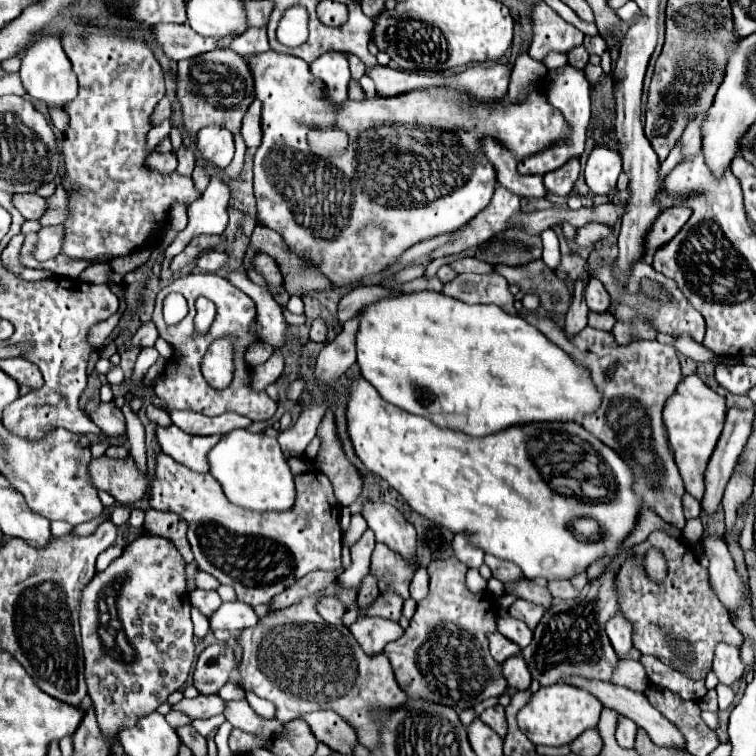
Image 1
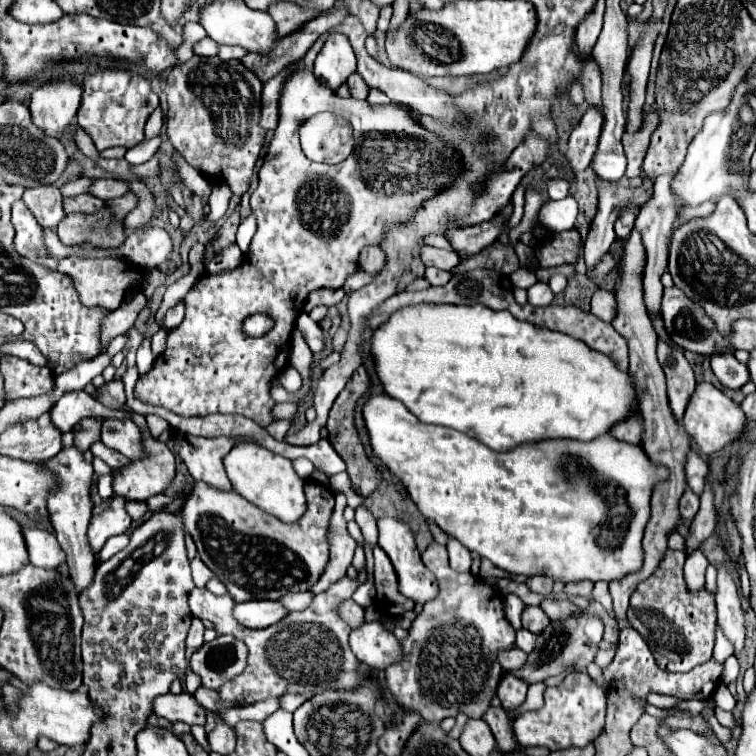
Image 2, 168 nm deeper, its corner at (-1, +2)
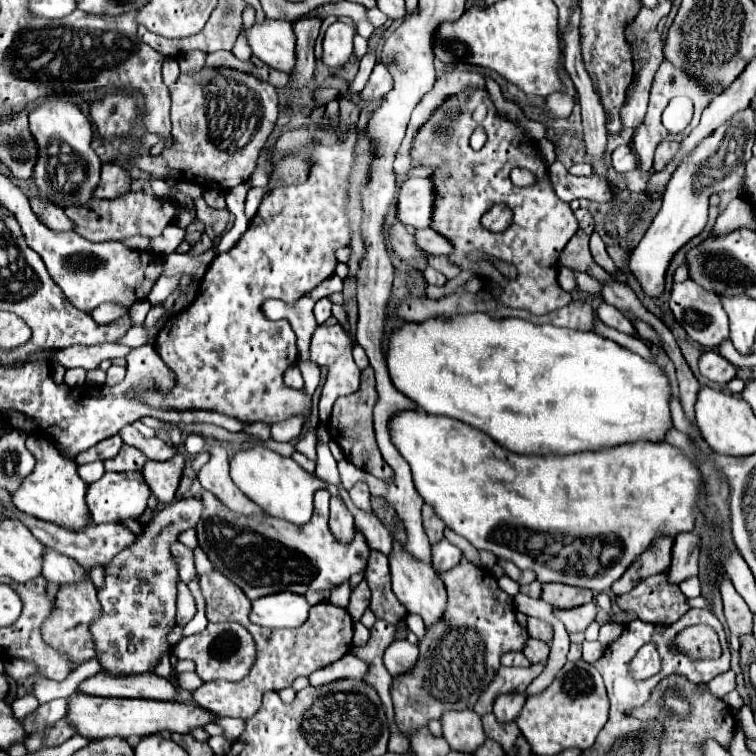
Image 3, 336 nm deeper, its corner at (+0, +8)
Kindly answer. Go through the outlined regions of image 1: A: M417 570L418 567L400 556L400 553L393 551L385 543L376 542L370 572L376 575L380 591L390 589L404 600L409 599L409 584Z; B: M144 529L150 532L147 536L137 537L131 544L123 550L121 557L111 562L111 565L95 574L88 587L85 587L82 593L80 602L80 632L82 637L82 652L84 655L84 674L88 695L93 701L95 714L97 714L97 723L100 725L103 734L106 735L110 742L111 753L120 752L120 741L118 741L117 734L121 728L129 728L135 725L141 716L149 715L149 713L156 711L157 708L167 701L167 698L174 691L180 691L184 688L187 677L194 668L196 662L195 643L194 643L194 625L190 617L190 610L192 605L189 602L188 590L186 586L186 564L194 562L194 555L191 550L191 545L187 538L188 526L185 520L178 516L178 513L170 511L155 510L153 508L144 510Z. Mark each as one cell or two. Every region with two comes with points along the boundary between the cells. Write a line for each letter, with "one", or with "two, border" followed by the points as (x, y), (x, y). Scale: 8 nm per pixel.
A: one
B: two, border (150, 534), (158, 534), (168, 538), (186, 563)

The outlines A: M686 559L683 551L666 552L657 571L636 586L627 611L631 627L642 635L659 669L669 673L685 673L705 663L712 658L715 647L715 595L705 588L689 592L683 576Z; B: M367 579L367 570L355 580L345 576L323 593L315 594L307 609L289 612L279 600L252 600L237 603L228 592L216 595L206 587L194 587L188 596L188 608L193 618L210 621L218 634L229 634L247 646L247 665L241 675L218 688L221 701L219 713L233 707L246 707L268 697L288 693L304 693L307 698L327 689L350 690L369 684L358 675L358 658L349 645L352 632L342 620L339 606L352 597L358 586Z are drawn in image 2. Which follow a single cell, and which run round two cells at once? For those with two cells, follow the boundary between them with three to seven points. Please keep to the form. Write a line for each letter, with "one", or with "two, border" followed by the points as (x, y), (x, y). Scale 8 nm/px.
A: one
B: two, border (237, 603), (232, 610), (233, 616), (247, 628), (266, 628), (280, 621), (289, 612)

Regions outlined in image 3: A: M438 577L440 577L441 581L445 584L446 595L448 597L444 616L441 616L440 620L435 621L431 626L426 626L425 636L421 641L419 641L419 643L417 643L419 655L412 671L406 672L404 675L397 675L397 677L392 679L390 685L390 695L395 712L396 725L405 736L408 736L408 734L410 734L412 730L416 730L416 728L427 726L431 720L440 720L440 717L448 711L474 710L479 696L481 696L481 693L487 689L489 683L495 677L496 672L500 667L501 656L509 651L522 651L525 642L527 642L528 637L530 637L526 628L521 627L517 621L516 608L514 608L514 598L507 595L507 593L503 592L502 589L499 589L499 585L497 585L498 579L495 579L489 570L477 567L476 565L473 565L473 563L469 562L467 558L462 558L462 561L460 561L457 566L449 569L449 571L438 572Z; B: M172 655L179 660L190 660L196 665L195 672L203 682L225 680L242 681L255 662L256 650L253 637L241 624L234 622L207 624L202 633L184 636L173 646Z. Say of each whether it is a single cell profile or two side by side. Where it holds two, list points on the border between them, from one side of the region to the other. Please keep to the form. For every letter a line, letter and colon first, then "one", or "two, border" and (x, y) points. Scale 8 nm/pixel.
A: one
B: one

